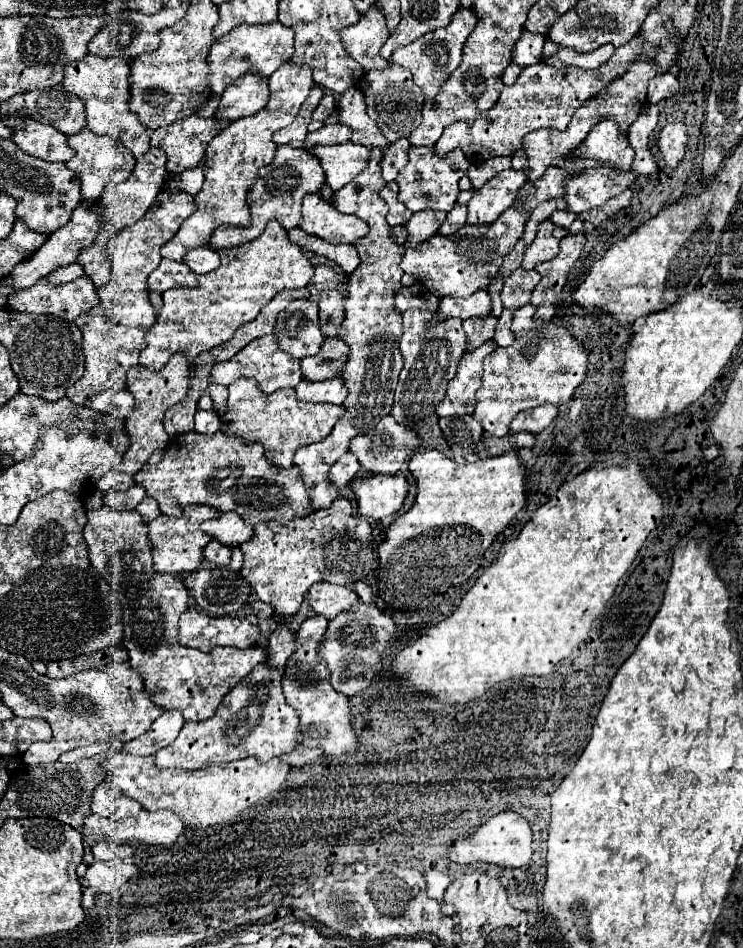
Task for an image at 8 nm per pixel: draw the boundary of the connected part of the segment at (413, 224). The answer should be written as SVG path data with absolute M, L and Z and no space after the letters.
M418 211L410 217L410 221L406 223L406 229L408 229L408 241L412 245L420 243L420 241L426 241L430 239L438 227L442 225L442 221L446 219L446 213L442 211Z

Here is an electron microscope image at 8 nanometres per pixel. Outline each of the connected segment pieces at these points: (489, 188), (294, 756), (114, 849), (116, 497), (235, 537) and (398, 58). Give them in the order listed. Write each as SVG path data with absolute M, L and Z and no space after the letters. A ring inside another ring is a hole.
M516 169L500 171L486 185L482 185L474 197L468 201L468 221L470 225L488 225L498 219L516 199L518 189L526 183L526 175Z
M301 730L298 732L298 738L300 741L296 746L294 753L290 753L290 755L282 755L280 759L284 759L284 761L288 761L292 767L302 767L302 765L307 765L315 758L322 755L322 750L320 748L308 748L302 745L303 733Z
M98 841L92 847L96 861L108 861L108 859L114 859L118 855L130 855L130 851L132 849L128 845L120 845L120 843L112 843L112 841ZM122 849L126 849L126 851L122 851Z
M134 485L126 491L112 491L112 493L106 493L104 495L104 501L106 505L114 507L114 509L120 509L120 511L132 511L142 499L146 497L146 489L142 485Z
M220 513L218 517L204 521L202 531L228 547L242 545L254 537L254 529L248 527L244 519L234 513Z
M460 7L456 11L456 15L452 17L450 25L446 25L442 29L436 29L436 31L430 31L430 35L424 35L420 39L416 39L414 43L406 45L406 47L394 49L392 61L398 63L398 65L402 65L404 69L408 69L412 73L412 77L414 77L414 83L422 89L424 97L432 99L434 95L438 95L440 87L450 77L450 73L462 63L464 43L470 37L470 33L474 31L476 23L478 23L478 17L474 15L474 11Z

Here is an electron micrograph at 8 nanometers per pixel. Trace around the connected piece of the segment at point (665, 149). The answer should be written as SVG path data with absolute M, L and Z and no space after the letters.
M672 121L666 123L666 127L662 127L660 135L658 135L658 147L662 151L662 157L666 161L668 167L676 167L680 163L680 159L686 153L686 141L688 141L688 133L686 133L686 125L684 121Z

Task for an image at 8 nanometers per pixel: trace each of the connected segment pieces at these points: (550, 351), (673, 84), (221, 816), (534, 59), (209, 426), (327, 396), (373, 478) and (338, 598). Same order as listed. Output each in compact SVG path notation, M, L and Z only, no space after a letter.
M532 305L518 309L512 319L516 341L510 347L498 347L484 359L482 387L476 393L474 417L482 423L484 431L494 437L506 437L510 433L512 419L524 409L568 401L576 387L586 379L588 349L584 343L566 327L536 319L534 313L536 309Z
M662 73L662 75L656 75L650 85L648 85L648 101L650 103L658 103L662 99L668 99L672 95L676 95L680 89L678 85L678 79L674 73Z
M114 753L102 761L102 767L106 771L106 779L118 785L126 797L138 799L140 805L148 811L174 811L176 815L180 815L188 829L210 827L210 823L226 823L226 819L234 819L238 811L258 811L258 803L262 803L262 799L268 799L268 795L274 795L274 791L280 789L290 771L290 765L280 761L278 757L270 759L268 763L258 763L250 757L232 763L210 765L196 771L158 769L152 755L140 757L130 753Z
M522 29L522 35L512 51L512 63L520 65L520 67L530 67L534 63L540 63L544 41L546 41L544 35L534 35L534 33Z
M198 411L196 413L196 431L214 435L220 429L220 417L214 411Z
M340 377L328 379L328 381L308 381L302 379L296 387L296 397L300 401L312 401L312 403L336 403L342 405L346 399L346 387Z
M370 475L354 481L358 513L370 523L392 517L408 495L410 483L404 475Z
M320 581L308 589L308 601L318 615L326 619L334 619L338 613L350 609L352 603L358 603L360 599L358 595L354 595L350 587L340 587Z

